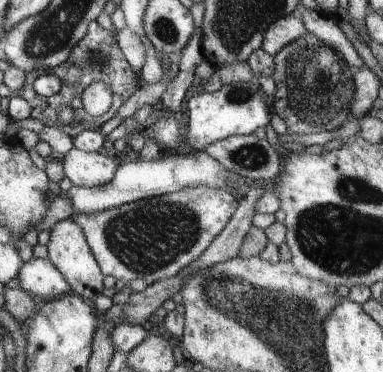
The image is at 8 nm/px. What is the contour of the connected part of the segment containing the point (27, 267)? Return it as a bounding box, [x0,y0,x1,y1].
[18,258,70,301]

